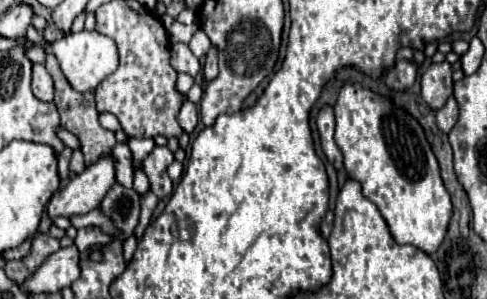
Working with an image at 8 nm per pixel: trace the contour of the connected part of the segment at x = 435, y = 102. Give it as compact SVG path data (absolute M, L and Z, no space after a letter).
M450 63L430 65L422 75L422 99L432 111L438 111L446 105L452 95L452 69Z

